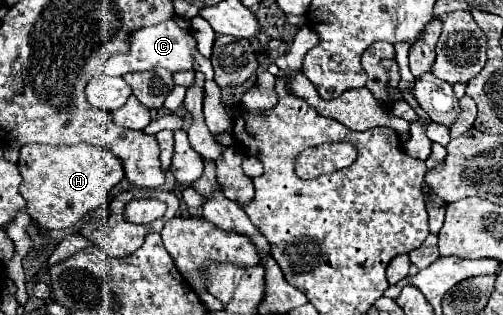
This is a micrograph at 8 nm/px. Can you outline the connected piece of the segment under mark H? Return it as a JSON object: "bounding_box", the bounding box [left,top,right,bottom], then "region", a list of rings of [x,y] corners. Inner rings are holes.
{"bounding_box":[17,145,123,231],"region":[[[25,145],[17,161],[23,177],[21,195],[27,201],[27,213],[49,231],[77,225],[89,211],[95,211],[109,197],[109,191],[123,179],[123,163],[105,147],[93,145]]]}

